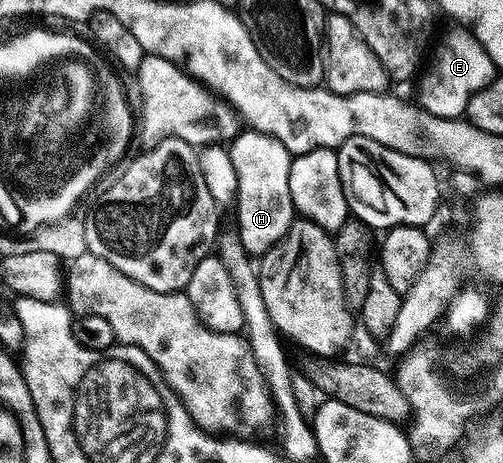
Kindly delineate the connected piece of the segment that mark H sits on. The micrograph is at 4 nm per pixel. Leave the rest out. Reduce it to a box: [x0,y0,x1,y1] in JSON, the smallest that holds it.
[228,130,295,258]

